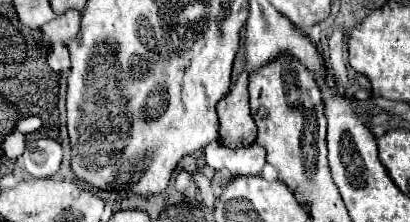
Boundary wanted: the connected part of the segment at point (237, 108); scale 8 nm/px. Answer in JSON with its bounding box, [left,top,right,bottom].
[217,72,255,148]

